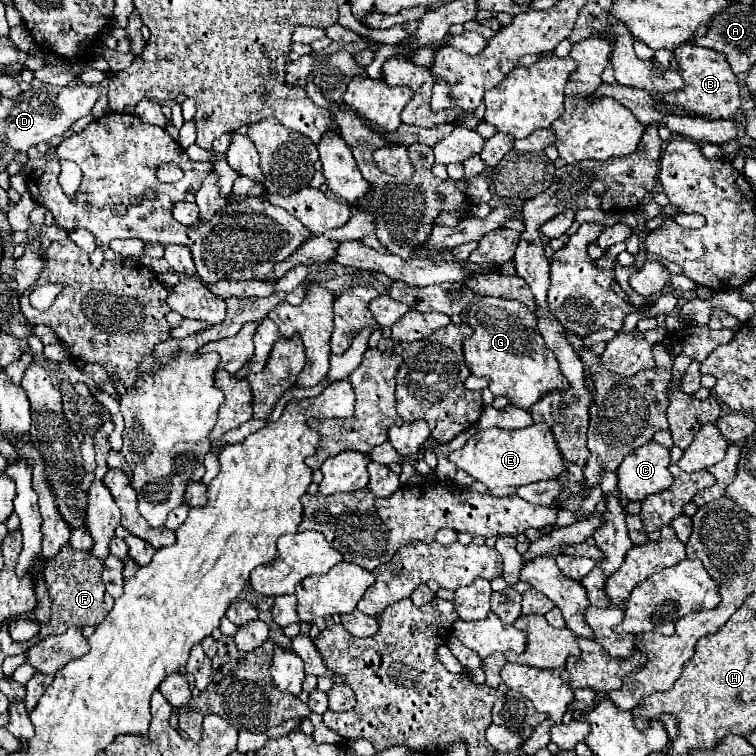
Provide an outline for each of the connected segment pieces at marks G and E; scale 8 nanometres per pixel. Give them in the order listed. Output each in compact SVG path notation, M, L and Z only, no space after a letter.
M476 296L476 302L468 308L468 324L472 326L472 336L464 340L464 358L474 376L486 376L490 378L490 392L494 396L506 396L512 406L530 410L544 394L556 392L556 390L568 390L568 382L564 374L560 374L560 366L556 362L556 356L552 350L544 346L544 338L540 338L540 332L536 330L534 314L524 306L520 300L506 300L506 298L488 298L488 296Z
M532 424L528 428L504 430L486 428L478 430L460 450L448 454L448 460L460 470L468 472L474 480L482 482L486 488L516 488L530 482L542 482L556 478L562 470L562 456L558 452L556 440L546 424Z

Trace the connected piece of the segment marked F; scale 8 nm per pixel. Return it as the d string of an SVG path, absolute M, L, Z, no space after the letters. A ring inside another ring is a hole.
M64 546L64 550L60 550L60 554L46 564L46 584L52 588L54 598L52 610L64 610L64 630L73 626L98 626L112 610L114 598L106 592L102 582L102 568L104 564L98 558L92 558L90 552L72 550L70 546Z

